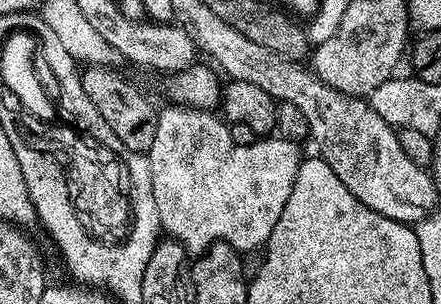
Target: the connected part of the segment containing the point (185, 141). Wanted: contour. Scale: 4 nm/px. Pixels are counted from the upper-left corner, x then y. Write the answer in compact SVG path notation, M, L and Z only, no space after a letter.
M168 104L158 113L158 133L146 151L160 229L167 237L181 242L192 256L203 254L216 242L225 242L241 252L259 251L267 243L270 232L274 232L286 200L290 200L290 188L294 188L302 161L301 147L279 136L264 136L249 146L234 144L230 140L229 123L216 116L192 106Z

